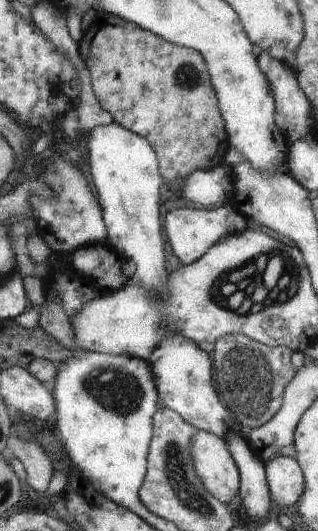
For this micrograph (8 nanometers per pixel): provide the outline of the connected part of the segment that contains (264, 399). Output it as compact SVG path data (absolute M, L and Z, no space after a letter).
M226 335L214 343L213 368L216 369L219 396L234 424L243 431L264 426L282 407L285 388L292 381L292 377L296 375L296 370L291 363L292 355L293 352L288 347L268 347L249 339L246 335Z

